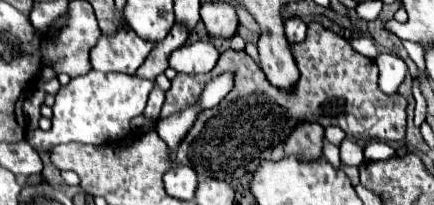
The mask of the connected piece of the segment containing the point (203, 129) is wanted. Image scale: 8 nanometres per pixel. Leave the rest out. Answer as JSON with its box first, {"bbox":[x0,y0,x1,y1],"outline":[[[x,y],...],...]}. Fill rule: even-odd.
{"bbox":[161,23,407,183],"outline":[[[309,23],[307,25],[307,37],[303,43],[295,43],[291,47],[291,53],[295,57],[295,63],[299,67],[299,83],[293,87],[293,91],[283,93],[279,87],[271,87],[267,81],[265,73],[261,67],[245,53],[245,51],[235,51],[227,49],[221,53],[217,65],[203,75],[187,75],[187,73],[177,73],[175,79],[171,81],[171,89],[165,93],[165,105],[161,109],[161,117],[165,119],[167,115],[173,115],[175,111],[183,111],[183,107],[191,107],[199,103],[199,95],[203,93],[203,87],[215,79],[215,75],[235,71],[235,87],[225,95],[223,103],[215,109],[207,109],[199,113],[199,119],[195,119],[191,131],[181,139],[177,151],[175,151],[175,163],[187,165],[195,169],[199,177],[213,177],[213,179],[223,179],[231,183],[231,179],[237,179],[245,173],[251,173],[259,167],[263,159],[267,159],[273,151],[273,147],[283,145],[287,135],[299,125],[299,123],[319,123],[321,127],[337,125],[341,127],[349,137],[353,139],[379,139],[379,141],[397,141],[401,143],[405,139],[405,107],[407,101],[397,93],[397,95],[385,95],[379,85],[377,85],[377,65],[373,59],[357,53],[341,35],[325,29],[321,23]],[[349,119],[355,119],[361,127],[361,131],[353,131],[349,127]]]}

